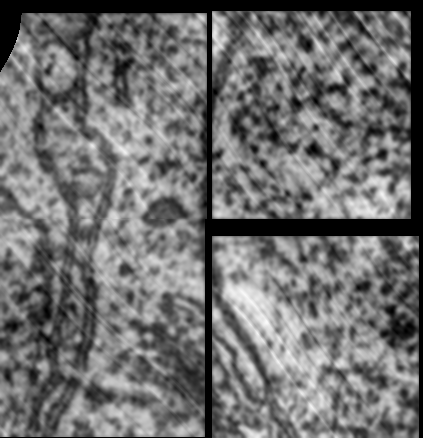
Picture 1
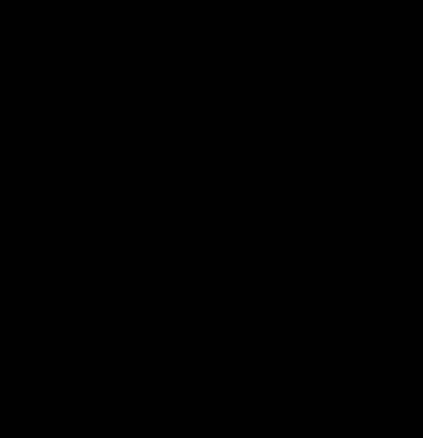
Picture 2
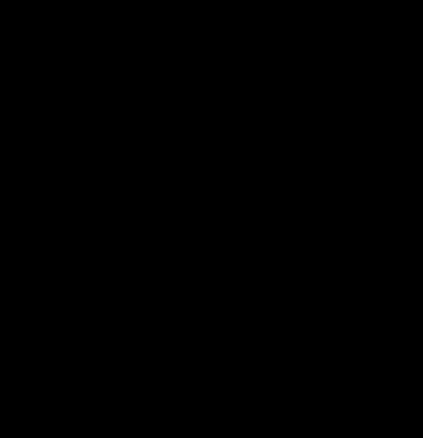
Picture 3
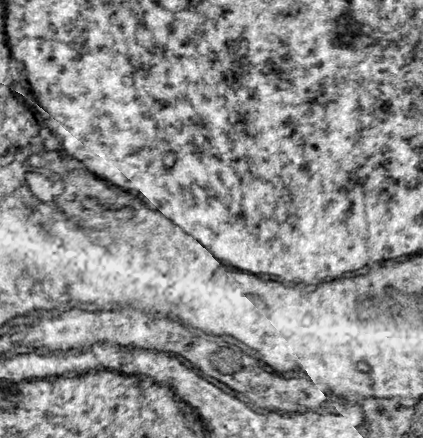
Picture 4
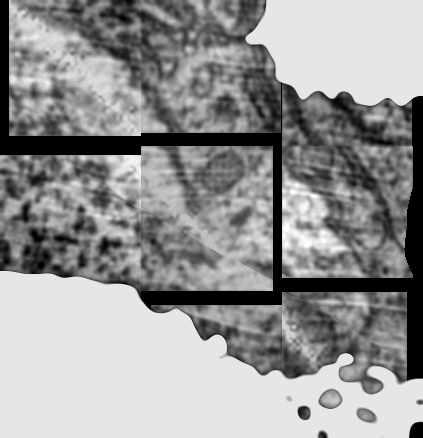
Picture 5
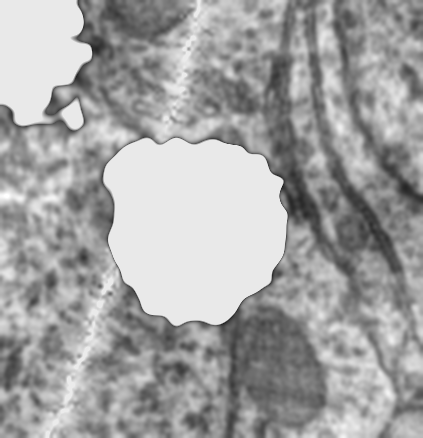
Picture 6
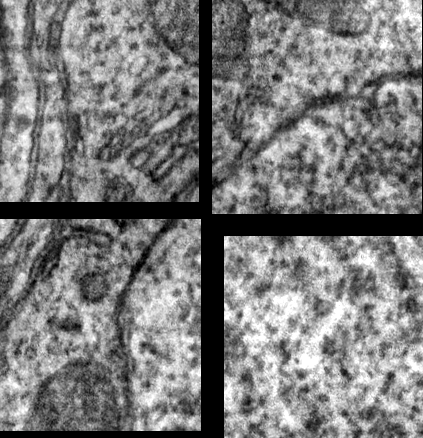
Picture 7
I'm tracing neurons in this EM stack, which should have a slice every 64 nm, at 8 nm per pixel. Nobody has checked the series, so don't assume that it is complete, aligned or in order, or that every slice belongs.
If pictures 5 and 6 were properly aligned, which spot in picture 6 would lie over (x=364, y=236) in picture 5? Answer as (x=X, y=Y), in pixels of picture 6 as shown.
(x=386, y=329)

